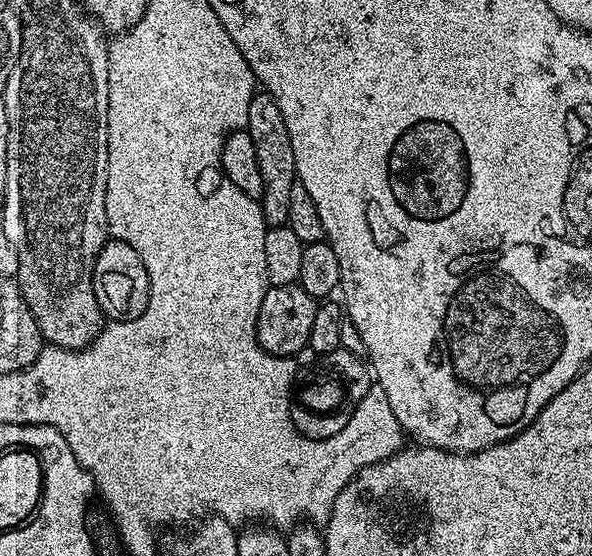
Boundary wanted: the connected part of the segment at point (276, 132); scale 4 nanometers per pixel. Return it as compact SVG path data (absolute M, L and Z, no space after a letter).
M255 94L252 105L248 105L248 121L244 129L252 137L252 145L256 145L256 165L260 165L260 177L264 181L260 202L267 228L285 227L288 205L292 201L292 185L296 182L296 157L292 157L292 137L288 137L288 125L284 125L280 105L276 105L270 95Z

